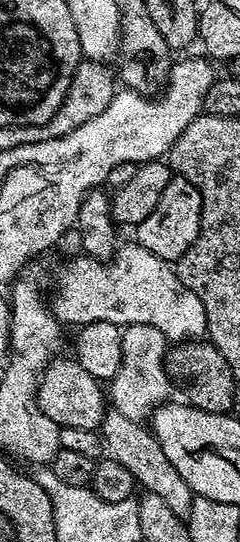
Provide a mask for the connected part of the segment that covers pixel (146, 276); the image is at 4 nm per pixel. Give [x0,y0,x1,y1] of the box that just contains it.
[49,242,207,342]

